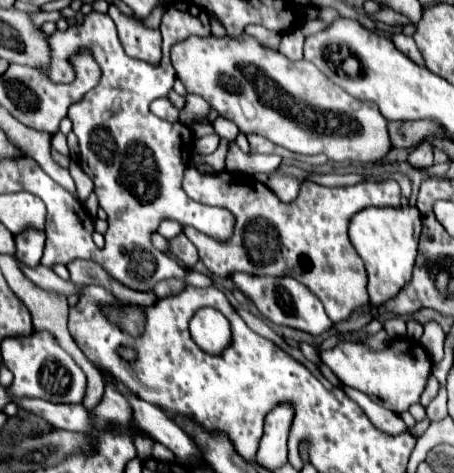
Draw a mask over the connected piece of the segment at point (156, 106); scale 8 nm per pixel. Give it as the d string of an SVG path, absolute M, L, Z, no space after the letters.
M159 98L151 104L151 112L163 120L169 120L169 122L179 122L179 110L167 100L167 98Z

